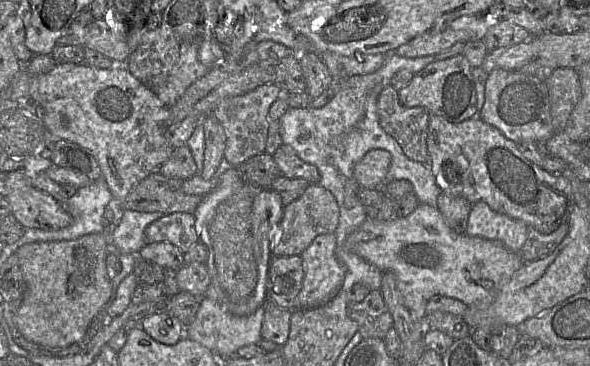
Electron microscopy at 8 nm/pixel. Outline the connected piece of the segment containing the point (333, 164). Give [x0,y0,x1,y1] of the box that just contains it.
[280,52,441,292]

